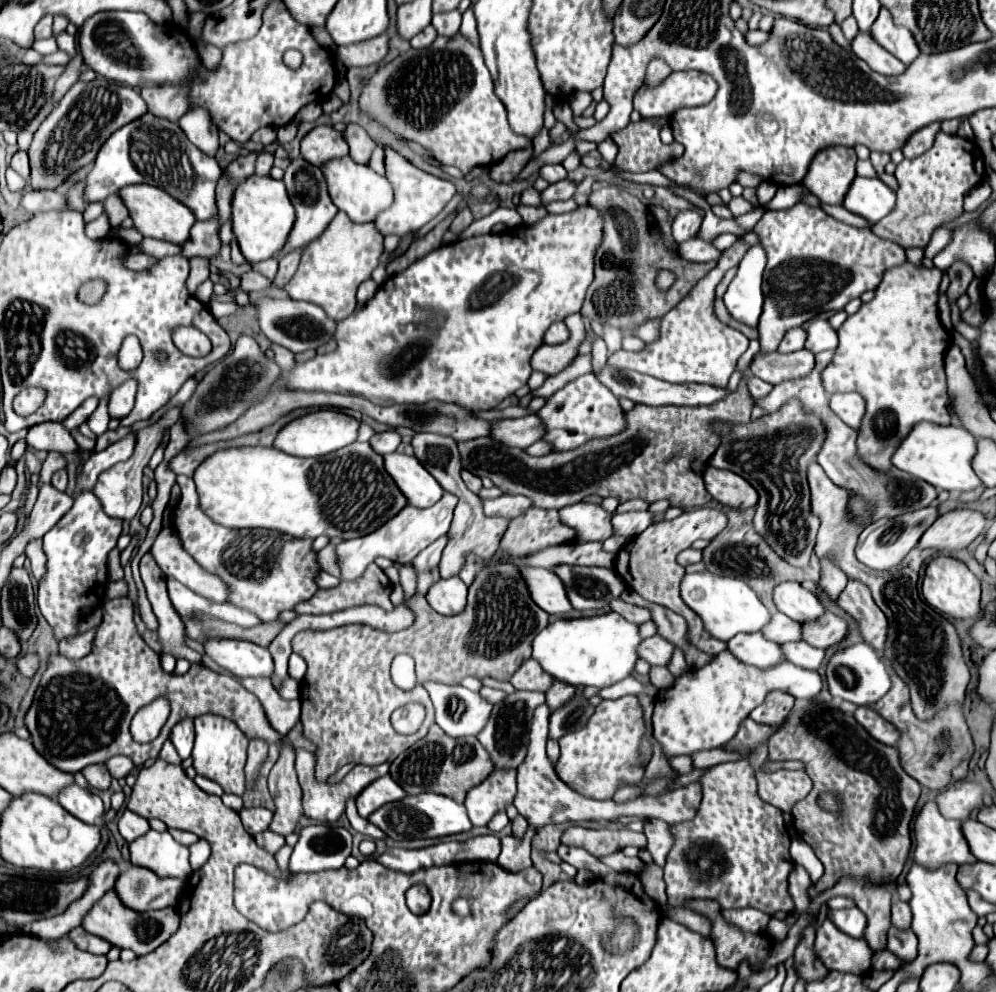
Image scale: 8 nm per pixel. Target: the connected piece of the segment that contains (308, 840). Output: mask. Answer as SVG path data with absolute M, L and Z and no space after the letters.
M304 826L298 836L290 858L290 872L296 874L342 868L352 850L352 834L340 826Z

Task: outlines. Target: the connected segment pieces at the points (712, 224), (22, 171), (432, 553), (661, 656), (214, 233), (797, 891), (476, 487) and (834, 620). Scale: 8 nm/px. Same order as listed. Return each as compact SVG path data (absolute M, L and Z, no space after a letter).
M706 210L704 214L704 222L700 226L700 238L710 242L712 238L716 238L718 234L734 233L736 236L741 237L749 231L742 230L736 222L732 220L722 220L722 218L716 218L710 210Z
M17 151L10 162L11 167L25 180L29 180L30 166L28 154L25 151Z
M444 534L442 538L438 538L438 540L434 540L430 546L426 546L416 558L414 558L414 568L416 568L416 572L422 572L422 570L428 570L428 568L434 568L434 566L438 566L438 562L440 562L440 556L442 556L442 550L444 550L444 546L448 544L448 534Z
M650 636L644 638L638 644L638 656L646 658L646 662L650 664L658 664L658 666L666 666L670 656L672 656L674 646L670 642L666 642L662 636Z
M218 218L214 222L196 222L190 230L190 236L186 242L180 244L180 256L184 258L212 258L220 250L220 238L218 238Z
M796 864L788 880L790 880L790 894L794 898L796 912L798 914L804 914L808 910L808 904L810 904L810 898L808 898L808 890L812 886L810 876L808 876L808 872L802 866Z
M462 470L462 480L464 480L464 484L466 484L474 494L480 492L480 488L482 488L482 480L480 480L478 476L474 476L474 474L468 472L468 470Z
M822 614L818 620L802 622L802 640L814 648L828 648L846 636L846 622L836 614Z

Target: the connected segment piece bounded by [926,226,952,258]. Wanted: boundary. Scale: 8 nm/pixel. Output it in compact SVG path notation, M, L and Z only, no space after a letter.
M938 228L930 240L930 244L926 246L926 258L932 258L934 254L938 254L938 250L942 250L946 244L950 244L952 240L952 230L950 228Z

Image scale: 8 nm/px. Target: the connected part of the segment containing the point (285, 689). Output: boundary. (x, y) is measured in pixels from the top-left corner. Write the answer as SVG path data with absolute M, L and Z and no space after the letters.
M286 678L280 689L280 696L286 700L300 698L301 683L293 678Z

